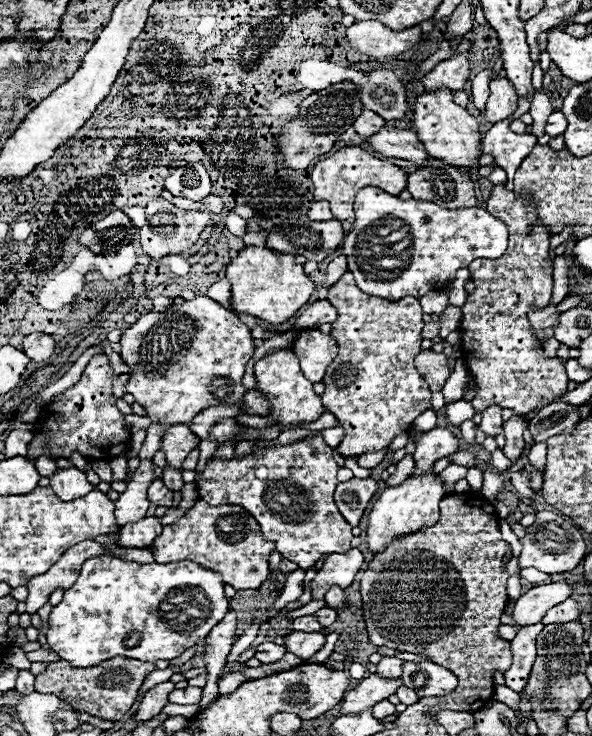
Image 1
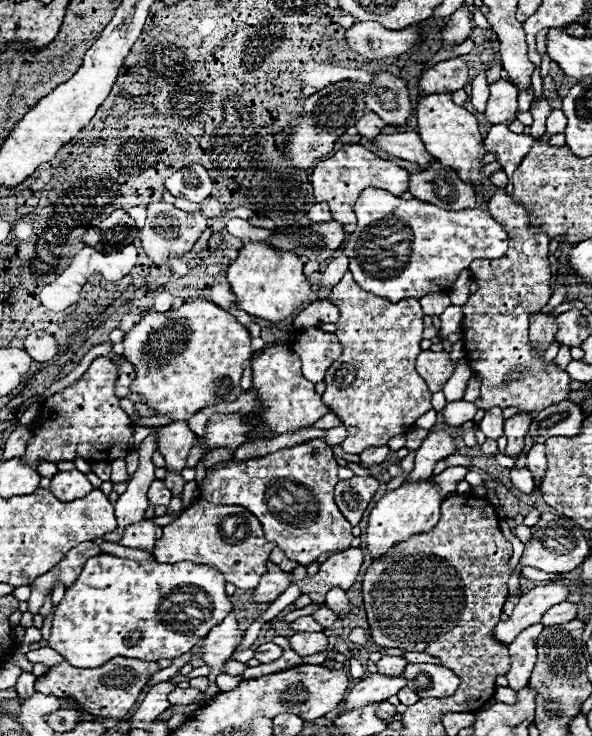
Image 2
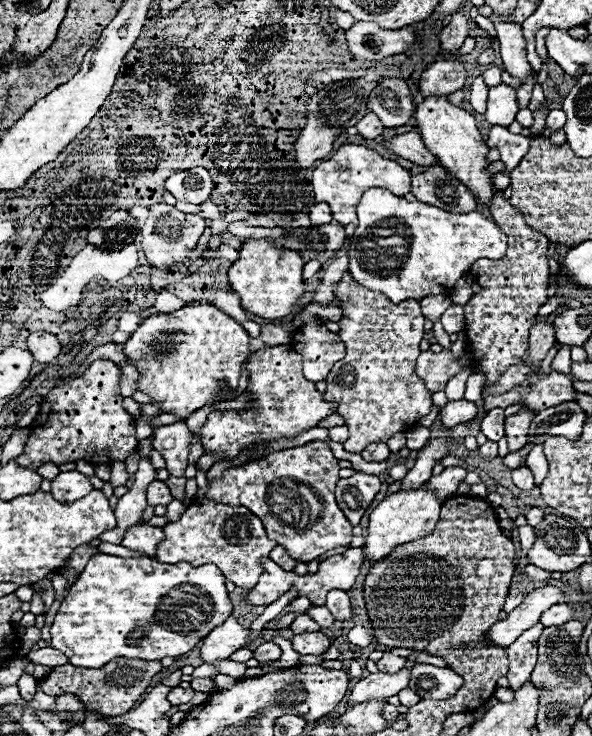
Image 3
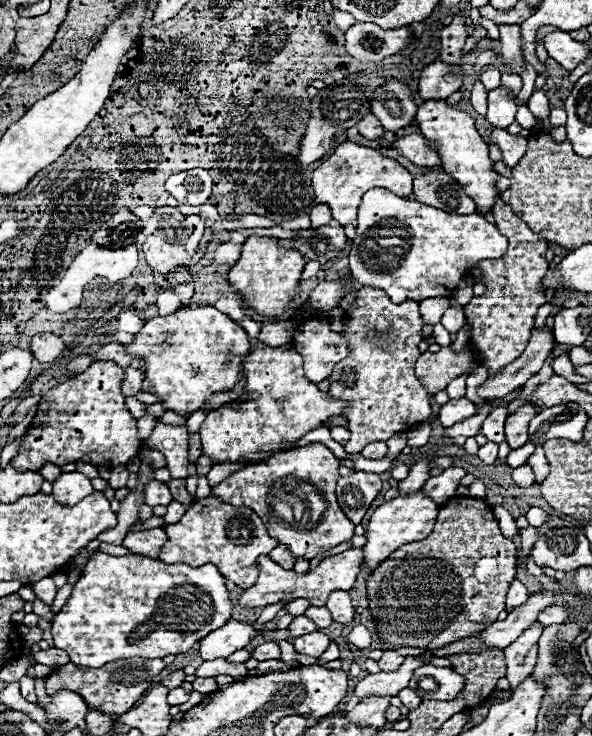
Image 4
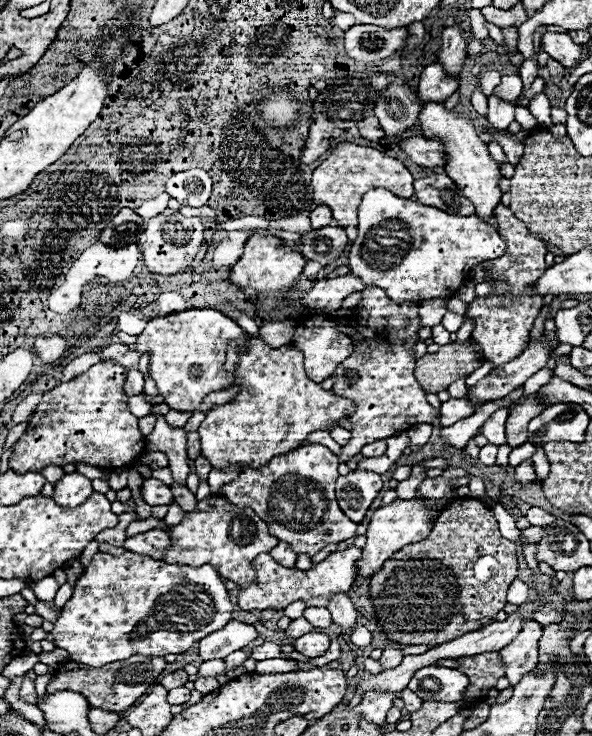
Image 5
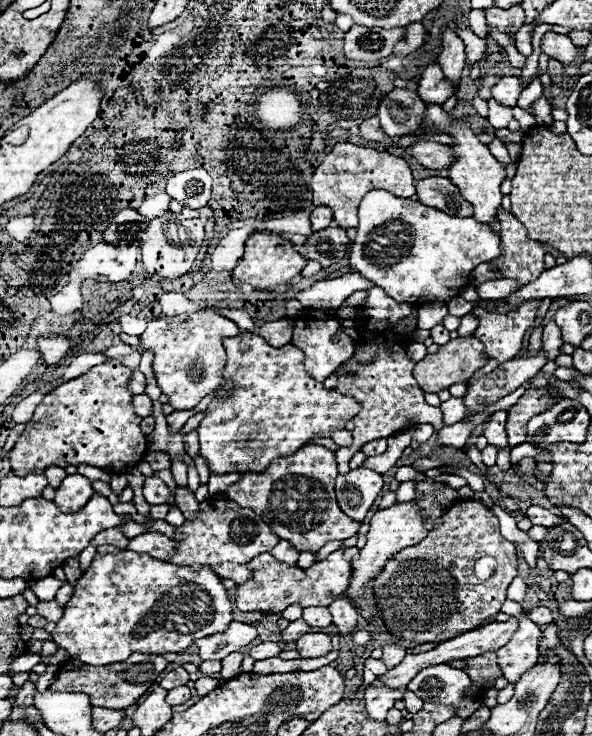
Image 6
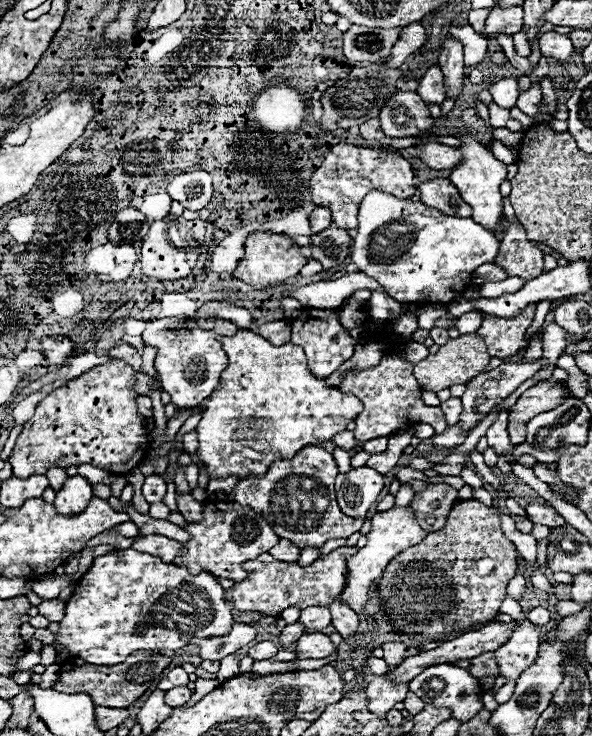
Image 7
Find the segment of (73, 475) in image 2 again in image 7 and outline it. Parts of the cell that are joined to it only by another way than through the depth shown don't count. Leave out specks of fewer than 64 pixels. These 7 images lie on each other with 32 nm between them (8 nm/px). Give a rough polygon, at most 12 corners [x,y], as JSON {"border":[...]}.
{"border":[[70,476],[56,492],[58,512],[72,516],[90,502],[92,486]]}

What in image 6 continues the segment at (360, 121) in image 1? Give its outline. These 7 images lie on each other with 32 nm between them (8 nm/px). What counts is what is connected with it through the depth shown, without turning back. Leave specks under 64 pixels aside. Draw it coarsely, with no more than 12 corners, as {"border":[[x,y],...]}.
{"border":[[376,116],[364,120],[360,136],[378,142],[384,138]]}

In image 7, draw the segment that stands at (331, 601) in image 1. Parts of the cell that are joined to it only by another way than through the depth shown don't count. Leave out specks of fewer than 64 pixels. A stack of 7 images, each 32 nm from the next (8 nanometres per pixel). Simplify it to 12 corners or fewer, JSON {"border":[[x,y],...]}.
{"border":[[344,602],[330,606],[332,626],[350,638],[358,632],[358,614]]}

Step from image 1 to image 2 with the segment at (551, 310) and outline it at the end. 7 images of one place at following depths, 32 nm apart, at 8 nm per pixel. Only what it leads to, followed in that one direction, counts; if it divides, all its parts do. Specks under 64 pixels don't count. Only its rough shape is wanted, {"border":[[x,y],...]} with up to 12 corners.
{"border":[[552,312],[530,314],[534,352],[544,354],[554,340]]}

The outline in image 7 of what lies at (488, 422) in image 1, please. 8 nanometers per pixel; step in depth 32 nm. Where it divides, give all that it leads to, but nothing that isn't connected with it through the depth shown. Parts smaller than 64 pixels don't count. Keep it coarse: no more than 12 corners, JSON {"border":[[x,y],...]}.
{"border":[[508,412],[498,418],[488,428],[490,448],[498,454],[506,454],[508,462],[512,458],[514,446],[510,444],[506,424]]}

